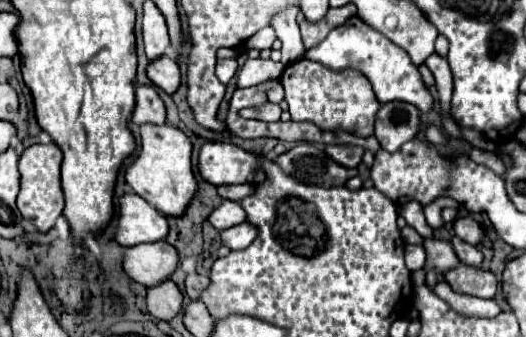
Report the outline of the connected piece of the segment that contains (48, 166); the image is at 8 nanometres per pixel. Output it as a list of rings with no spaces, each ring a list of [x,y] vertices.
[[[56,143],[30,145],[28,149],[24,149],[18,161],[22,179],[20,179],[20,193],[16,203],[22,217],[32,221],[42,233],[54,227],[56,219],[62,215],[62,209],[64,209],[64,197],[60,187],[60,163],[62,163],[62,151]]]

